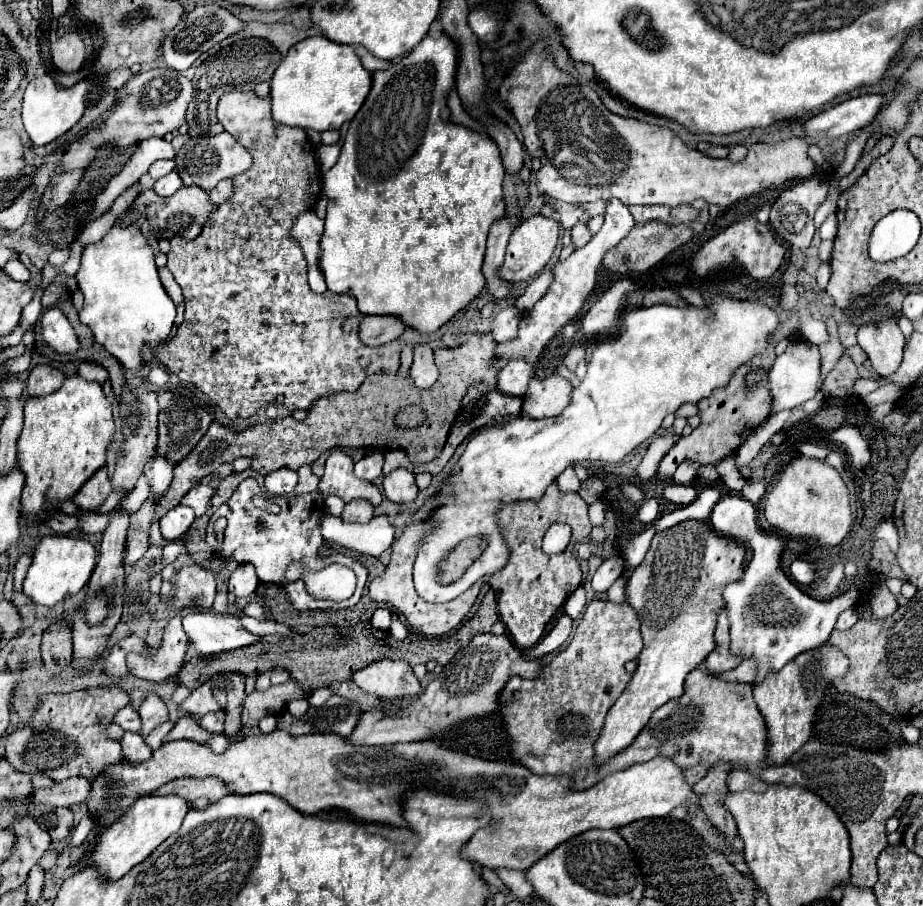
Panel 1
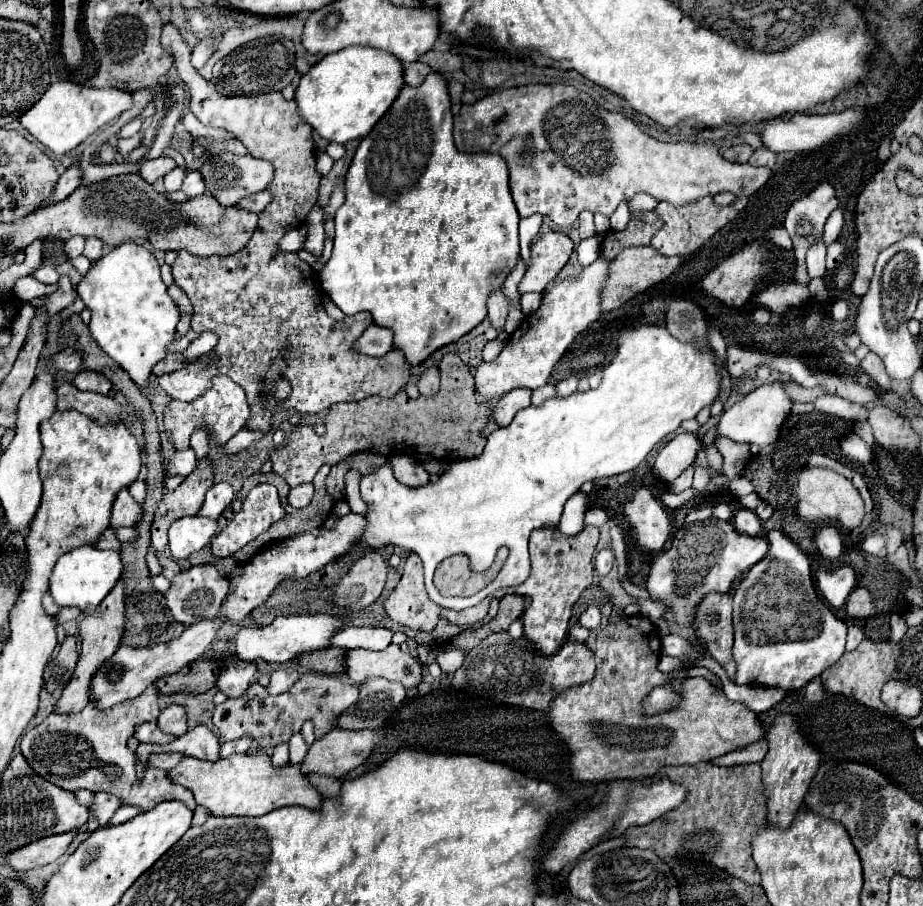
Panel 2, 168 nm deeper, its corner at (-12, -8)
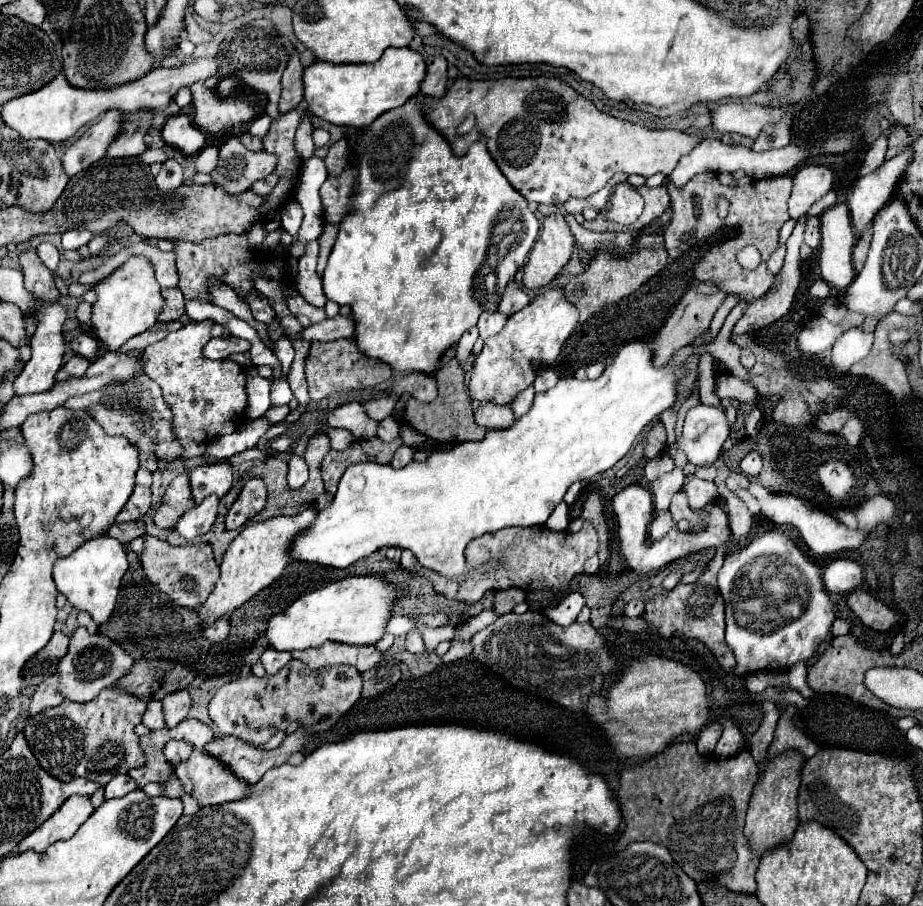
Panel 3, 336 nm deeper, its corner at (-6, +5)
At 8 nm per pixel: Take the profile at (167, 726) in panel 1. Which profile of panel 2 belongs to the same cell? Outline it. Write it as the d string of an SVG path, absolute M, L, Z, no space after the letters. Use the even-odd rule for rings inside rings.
M144 722L136 728L134 738L138 738L138 742L150 742L150 744L168 744L174 740L172 734L164 734L156 722Z

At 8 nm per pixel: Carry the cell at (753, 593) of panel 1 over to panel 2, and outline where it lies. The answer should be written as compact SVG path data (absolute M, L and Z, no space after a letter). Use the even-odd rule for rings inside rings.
M748 508L734 512L732 526L743 534L762 534L770 544L766 558L750 568L734 592L736 684L798 690L844 654L848 626L816 594L808 556L790 538L780 530L764 528L762 520Z

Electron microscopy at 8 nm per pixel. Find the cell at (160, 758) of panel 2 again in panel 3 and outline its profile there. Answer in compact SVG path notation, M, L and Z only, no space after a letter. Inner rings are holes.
M170 741L170 745L166 745L166 749L164 749L164 755L172 765L178 765L182 761L188 761L192 751L194 751L194 747L186 741Z

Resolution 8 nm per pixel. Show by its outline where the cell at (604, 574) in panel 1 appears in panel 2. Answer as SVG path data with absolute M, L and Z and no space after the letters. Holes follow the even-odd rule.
M636 598L636 602L641 607L640 613L653 623L655 623L667 611L666 606L650 599L642 600Z

